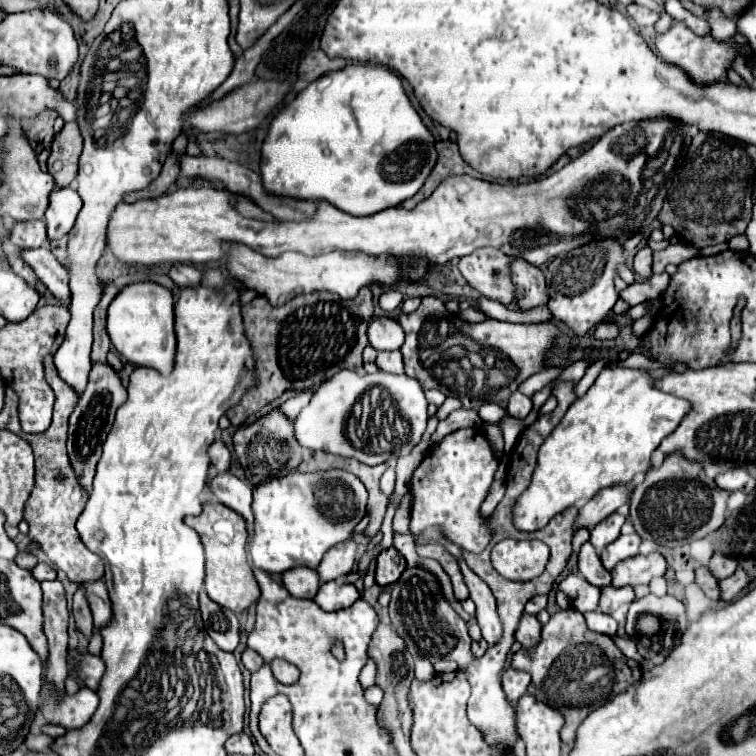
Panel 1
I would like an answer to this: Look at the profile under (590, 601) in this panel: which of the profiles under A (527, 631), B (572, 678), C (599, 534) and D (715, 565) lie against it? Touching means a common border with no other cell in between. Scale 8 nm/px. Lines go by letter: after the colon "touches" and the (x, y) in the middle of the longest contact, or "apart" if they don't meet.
A: apart
B: touches (573, 609)
C: apart
D: apart

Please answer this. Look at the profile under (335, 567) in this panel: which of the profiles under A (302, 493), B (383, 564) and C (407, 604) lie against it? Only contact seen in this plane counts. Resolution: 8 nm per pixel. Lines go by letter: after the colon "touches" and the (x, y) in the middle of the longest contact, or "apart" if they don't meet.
A: touches (323, 556)
B: apart
C: apart

